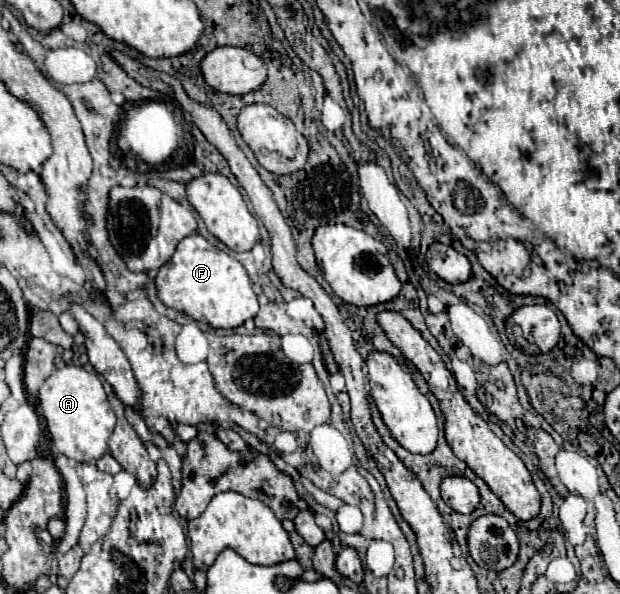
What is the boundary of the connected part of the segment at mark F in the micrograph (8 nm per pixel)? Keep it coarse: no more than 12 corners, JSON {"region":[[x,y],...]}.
{"region":[[200,234],[158,270],[158,298],[212,328],[258,314],[246,268]]}

